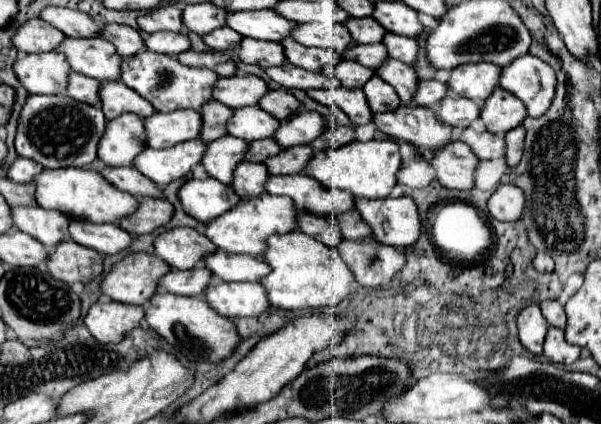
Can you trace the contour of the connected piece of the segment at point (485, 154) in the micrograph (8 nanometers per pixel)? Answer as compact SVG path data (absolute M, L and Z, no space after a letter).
M468 127L462 131L460 141L470 145L478 159L502 159L506 153L504 135L498 133L476 133L472 127Z

